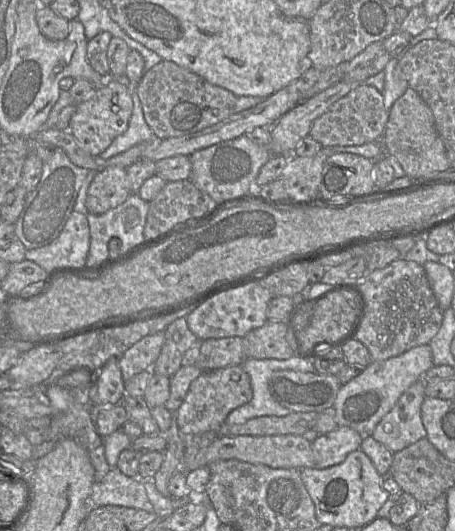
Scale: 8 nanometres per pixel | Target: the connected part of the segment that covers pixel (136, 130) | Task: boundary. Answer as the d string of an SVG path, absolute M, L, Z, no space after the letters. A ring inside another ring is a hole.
M129 82L127 86L131 91L133 100L133 110L129 120L128 128L124 133L117 136L109 145L109 147L98 156L100 160L107 160L128 150L132 146L150 140L153 136L155 136L152 129L146 123L141 102L135 88L130 86Z

